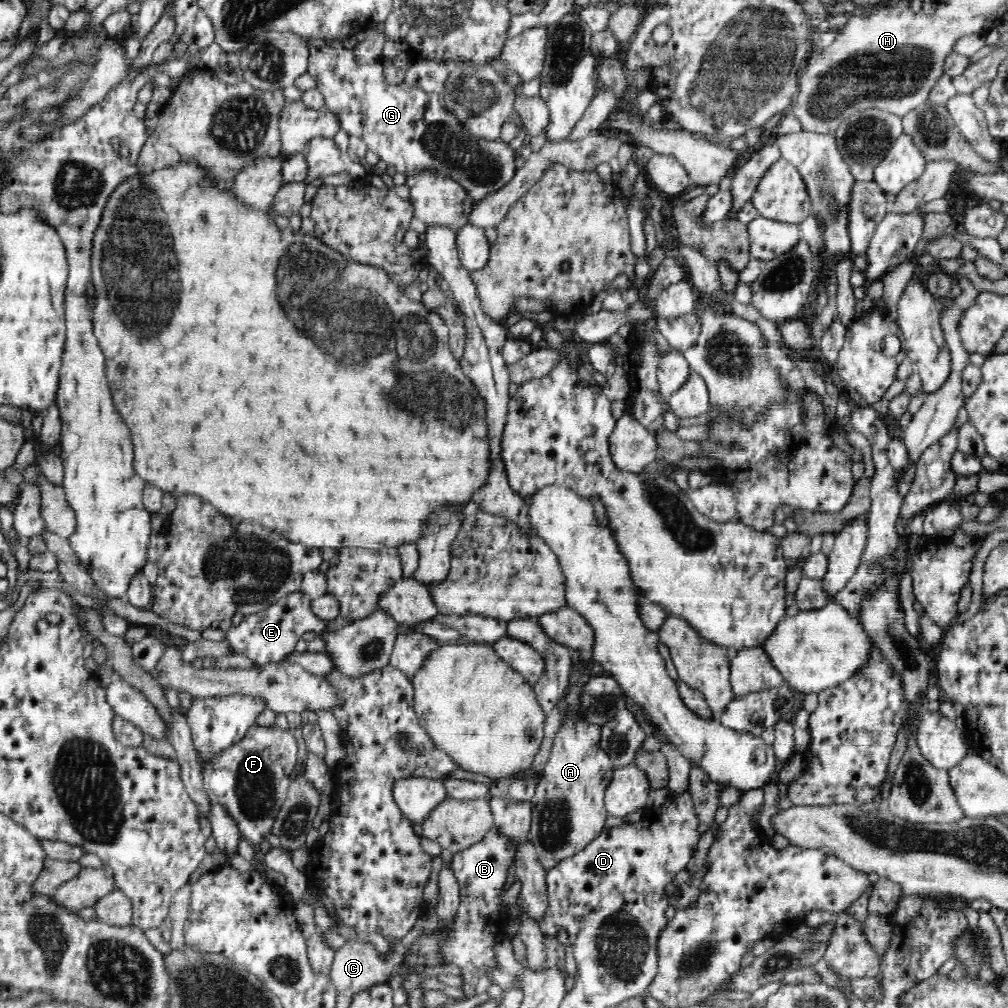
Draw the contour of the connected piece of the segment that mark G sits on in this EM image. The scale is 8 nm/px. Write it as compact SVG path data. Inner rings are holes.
M316 37L304 38L308 45L307 72L314 78L317 89L322 93L324 107L336 116L340 123L339 128L349 135L362 138L367 145L367 151L380 156L380 160L388 166L394 167L397 173L412 174L420 170L440 170L447 176L452 176L468 189L473 204L493 190L502 188L512 180L516 173L515 154L509 144L501 140L486 143L470 137L464 131L460 121L441 106L440 94L437 92L424 92L419 88L408 86L405 82L398 86L390 86L383 79L383 65L376 62L374 65L360 65L356 62L353 49L345 48L340 39L321 39Z

